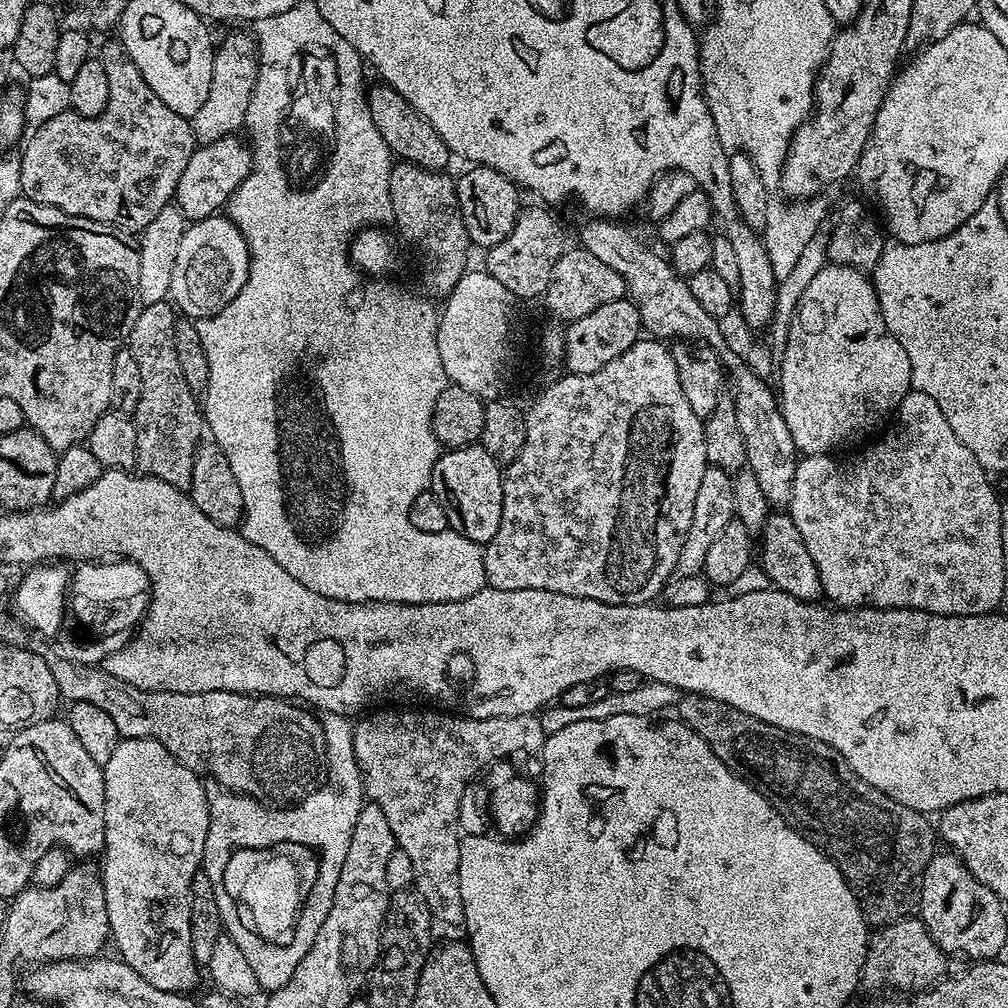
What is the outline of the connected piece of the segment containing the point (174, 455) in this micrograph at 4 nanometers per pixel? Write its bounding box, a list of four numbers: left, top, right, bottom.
[126,300,206,490]

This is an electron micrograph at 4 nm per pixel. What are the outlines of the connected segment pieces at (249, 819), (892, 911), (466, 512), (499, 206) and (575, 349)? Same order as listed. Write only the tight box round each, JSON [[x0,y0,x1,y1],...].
[[202,712,366,990],[679,694,938,925],[430,443,504,545],[456,165,522,250],[563,298,642,376]]

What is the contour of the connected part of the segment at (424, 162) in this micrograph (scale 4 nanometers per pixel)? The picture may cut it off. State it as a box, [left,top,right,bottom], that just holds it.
[367,82,450,172]

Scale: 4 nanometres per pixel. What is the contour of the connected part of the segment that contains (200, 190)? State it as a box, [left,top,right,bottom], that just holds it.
[174,135,252,222]

